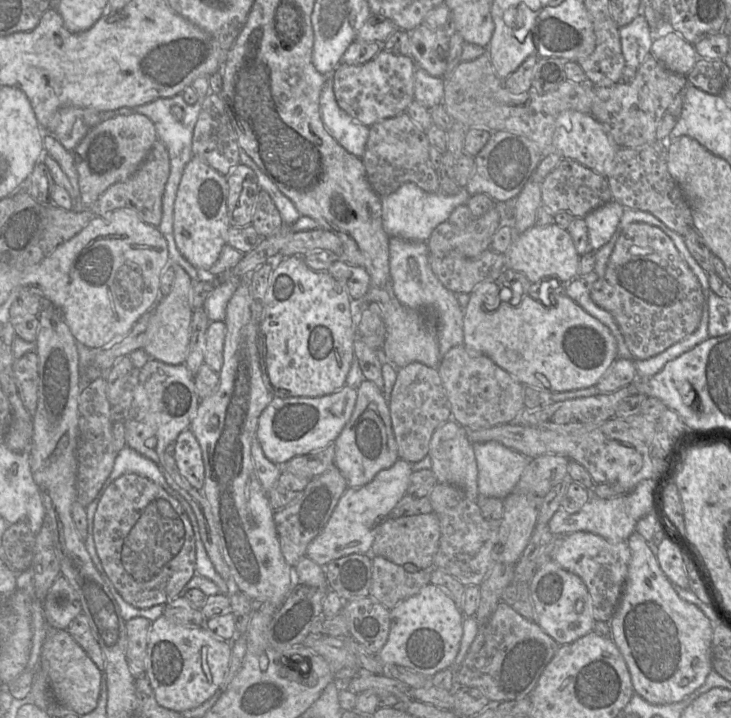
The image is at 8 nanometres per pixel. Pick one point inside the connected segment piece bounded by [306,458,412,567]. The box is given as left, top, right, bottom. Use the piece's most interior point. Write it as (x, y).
(351, 528)

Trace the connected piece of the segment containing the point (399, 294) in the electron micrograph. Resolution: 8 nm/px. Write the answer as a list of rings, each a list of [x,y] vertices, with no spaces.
[[[389,238],[389,274],[392,290],[398,301],[411,309],[432,307],[438,315],[438,348],[440,359],[454,346],[463,345],[464,310],[455,293],[448,290],[433,273],[426,241]]]

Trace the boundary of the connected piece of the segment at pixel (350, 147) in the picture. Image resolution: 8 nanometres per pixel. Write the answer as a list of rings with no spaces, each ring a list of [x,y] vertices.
[[[332,74],[326,77],[320,94],[320,113],[328,133],[350,154],[361,158],[369,137],[369,127],[349,116],[337,104]]]

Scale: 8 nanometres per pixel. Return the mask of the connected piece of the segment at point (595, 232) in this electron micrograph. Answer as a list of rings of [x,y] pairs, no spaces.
[[[611,200],[584,217],[592,251],[601,249],[610,241],[618,227],[623,211],[623,205]]]

